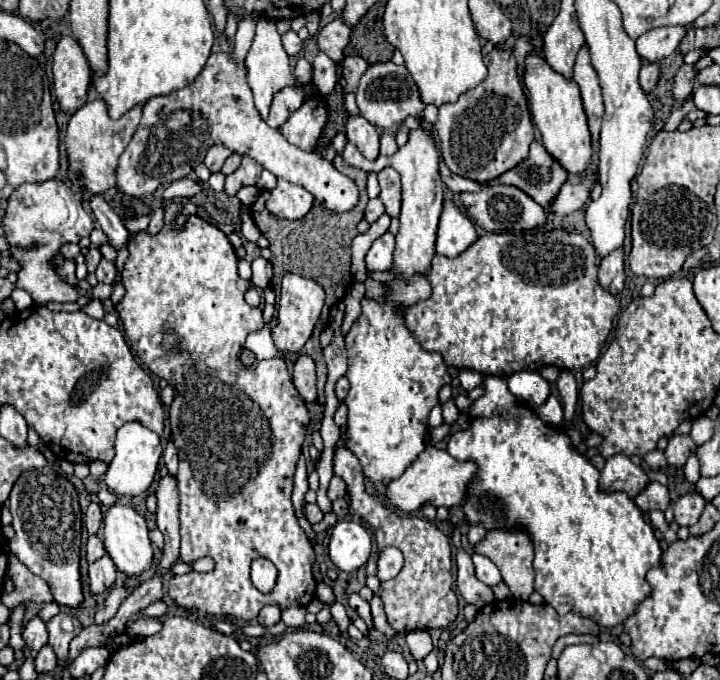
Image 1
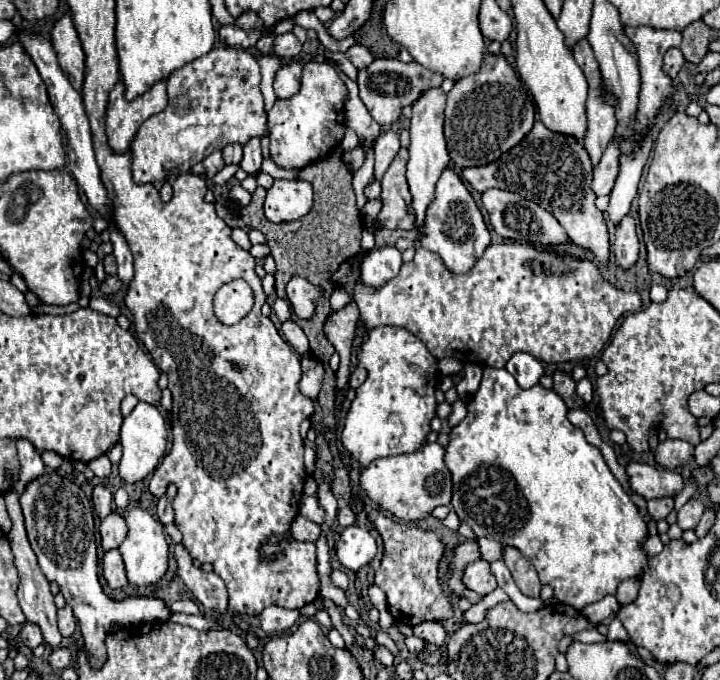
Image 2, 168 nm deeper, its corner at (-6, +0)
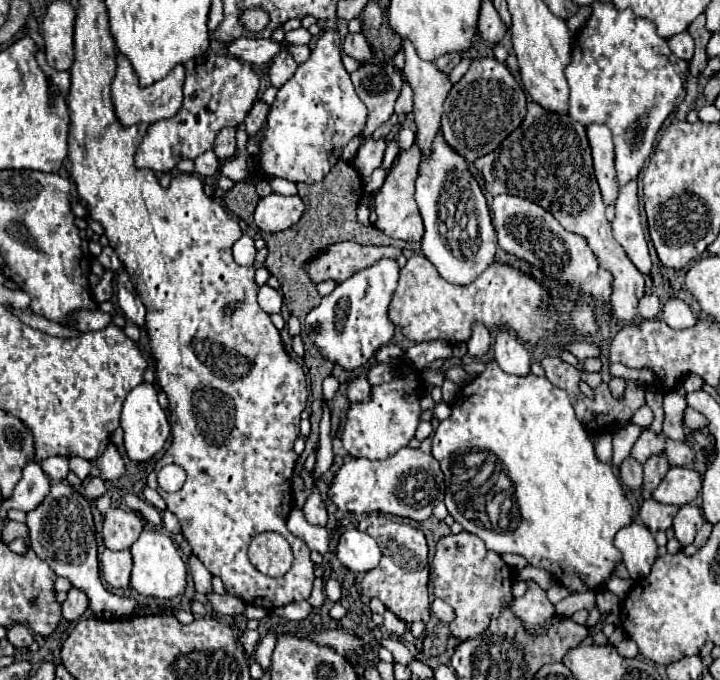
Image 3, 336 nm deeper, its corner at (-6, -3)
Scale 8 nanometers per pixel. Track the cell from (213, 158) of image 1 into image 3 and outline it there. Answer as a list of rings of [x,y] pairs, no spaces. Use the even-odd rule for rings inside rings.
[[[213,150],[203,152],[199,158],[195,158],[195,172],[201,176],[213,176],[219,170],[219,160],[215,158]]]

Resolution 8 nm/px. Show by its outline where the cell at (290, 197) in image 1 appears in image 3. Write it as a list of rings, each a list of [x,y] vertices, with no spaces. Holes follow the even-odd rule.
[[[269,194],[259,200],[253,220],[263,232],[275,234],[275,232],[287,230],[289,226],[297,224],[303,210],[305,210],[305,204],[299,196]]]

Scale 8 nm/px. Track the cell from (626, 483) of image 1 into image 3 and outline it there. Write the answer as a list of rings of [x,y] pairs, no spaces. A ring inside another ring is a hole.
[[[671,468],[659,488],[653,492],[653,498],[663,504],[683,506],[697,498],[703,484],[703,474],[693,468]]]

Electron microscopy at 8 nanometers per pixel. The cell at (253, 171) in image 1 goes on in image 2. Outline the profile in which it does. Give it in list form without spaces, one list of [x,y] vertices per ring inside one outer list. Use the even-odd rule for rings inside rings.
[[[251,139],[245,147],[243,147],[245,155],[243,155],[243,161],[241,161],[241,169],[247,173],[247,175],[257,175],[259,169],[261,169],[261,163],[263,163],[263,155],[261,155],[261,145],[259,145],[259,139]]]

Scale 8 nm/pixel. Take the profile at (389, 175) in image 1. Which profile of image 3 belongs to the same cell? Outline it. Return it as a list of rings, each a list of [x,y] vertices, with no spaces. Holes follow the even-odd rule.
[[[415,144],[409,150],[403,150],[401,156],[399,156],[397,168],[389,174],[389,178],[385,180],[381,192],[377,194],[377,200],[375,200],[377,202],[375,228],[379,228],[381,232],[385,232],[391,238],[399,238],[399,240],[405,240],[405,242],[419,242],[423,238],[423,218],[421,218],[417,202],[413,198],[419,156],[421,156],[421,150]]]

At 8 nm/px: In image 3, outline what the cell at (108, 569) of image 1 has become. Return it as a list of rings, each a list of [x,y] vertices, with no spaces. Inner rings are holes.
[[[103,550],[101,554],[101,572],[109,586],[113,588],[129,588],[133,558],[129,550]]]

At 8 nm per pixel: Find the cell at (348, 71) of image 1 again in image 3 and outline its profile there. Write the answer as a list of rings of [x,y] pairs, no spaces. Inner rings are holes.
[[[361,32],[345,36],[343,52],[355,60],[369,60],[371,58],[371,48],[369,48],[369,44]]]

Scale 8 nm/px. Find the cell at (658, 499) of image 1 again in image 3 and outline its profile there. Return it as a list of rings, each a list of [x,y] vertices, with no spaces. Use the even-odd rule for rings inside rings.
[[[645,500],[639,510],[639,518],[655,534],[657,530],[669,530],[677,512],[679,512],[679,506],[661,504],[657,500]]]

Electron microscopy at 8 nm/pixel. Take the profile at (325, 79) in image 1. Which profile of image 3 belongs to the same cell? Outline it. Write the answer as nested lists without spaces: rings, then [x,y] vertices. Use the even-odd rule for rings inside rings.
[[[373,138],[361,140],[361,148],[359,148],[357,156],[355,156],[355,168],[363,178],[371,176],[373,170],[381,168],[385,148],[387,148],[385,140],[373,140]]]

